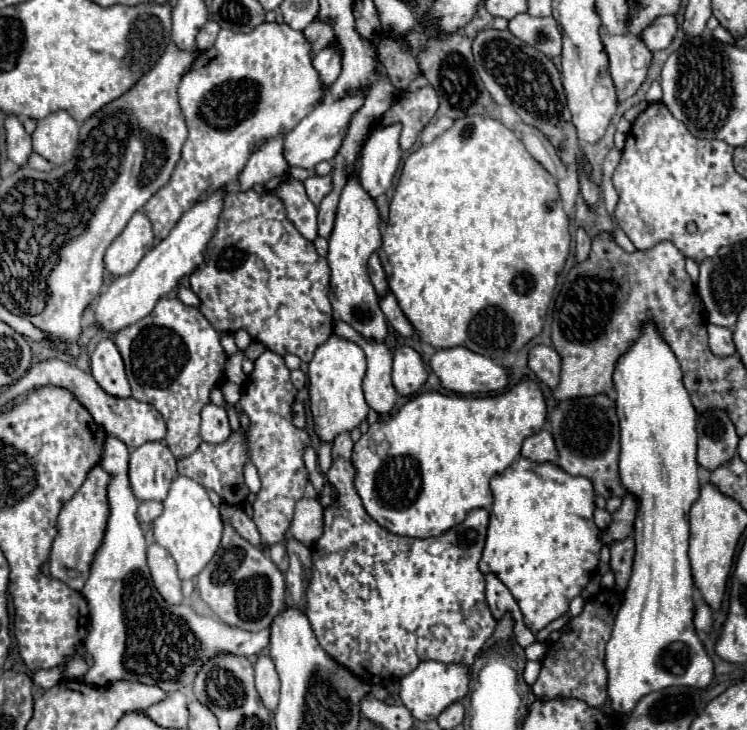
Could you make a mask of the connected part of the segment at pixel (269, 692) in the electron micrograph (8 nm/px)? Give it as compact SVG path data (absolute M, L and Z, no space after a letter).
M258 655L258 661L254 663L254 671L256 671L256 691L262 699L262 703L274 711L278 705L278 689L280 689L280 681L278 681L278 673L274 669L274 663L268 655Z

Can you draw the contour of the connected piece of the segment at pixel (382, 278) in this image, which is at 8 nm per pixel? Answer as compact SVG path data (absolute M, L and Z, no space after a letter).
M376 253L370 255L370 261L368 261L368 275L370 275L370 281L376 289L376 293L382 297L388 293L388 283L386 283L386 275L384 275L384 269L380 265L380 259Z

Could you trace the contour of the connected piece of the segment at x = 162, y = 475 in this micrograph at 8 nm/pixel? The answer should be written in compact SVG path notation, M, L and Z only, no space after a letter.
M144 443L130 453L128 477L138 501L164 501L170 483L178 477L176 459L164 443Z

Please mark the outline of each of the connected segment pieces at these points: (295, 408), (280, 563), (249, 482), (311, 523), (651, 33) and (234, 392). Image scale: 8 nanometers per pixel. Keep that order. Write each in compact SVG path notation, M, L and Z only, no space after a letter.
M294 403L292 405L292 423L296 425L296 427L304 427L306 425L306 413L304 413L304 405L302 403Z
M280 541L276 545L272 545L268 549L268 555L270 559L274 561L274 565L284 573L288 569L288 553L286 553L286 541Z
M250 461L244 465L244 483L246 483L246 487L248 487L252 493L258 493L258 489L260 489L260 479L258 479L256 467L254 467Z
M304 497L297 501L290 525L291 537L304 543L306 547L312 547L322 535L322 525L324 525L322 511L324 507L316 497L314 499Z
M674 15L658 17L658 19L654 19L654 23L650 23L650 27L646 27L646 31L642 31L642 41L646 43L646 47L650 51L666 49L674 39L676 29L678 27L676 27Z
M224 383L220 389L224 393L226 403L234 409L238 405L238 399L242 397L242 387L240 385L234 385L234 383Z

